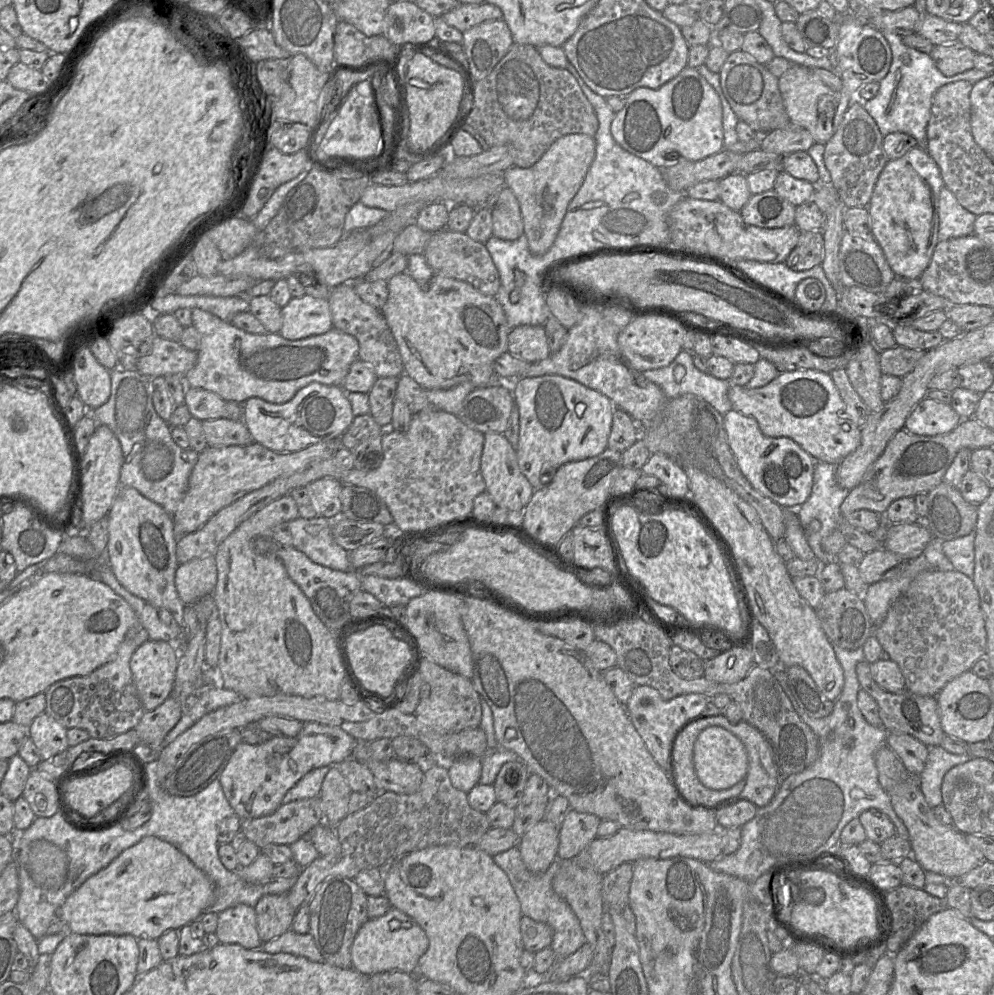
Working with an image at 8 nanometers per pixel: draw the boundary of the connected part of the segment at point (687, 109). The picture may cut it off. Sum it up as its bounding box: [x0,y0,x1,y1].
[612,66,723,169]

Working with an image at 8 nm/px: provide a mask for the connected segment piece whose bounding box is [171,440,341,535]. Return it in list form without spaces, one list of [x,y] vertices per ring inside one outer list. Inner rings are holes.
[[[340,440],[319,442],[293,453],[278,453],[256,442],[242,446],[207,447],[199,453],[185,495],[171,515],[176,533],[184,535],[197,531],[214,514],[246,494],[318,461],[333,458],[340,447]]]

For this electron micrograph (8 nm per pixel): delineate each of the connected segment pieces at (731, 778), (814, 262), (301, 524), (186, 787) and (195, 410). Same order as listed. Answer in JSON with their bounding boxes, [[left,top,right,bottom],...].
[[694,726,748,790],[784,231,824,271],[288,517,352,572],[165,729,241,797],[185,387,226,421]]

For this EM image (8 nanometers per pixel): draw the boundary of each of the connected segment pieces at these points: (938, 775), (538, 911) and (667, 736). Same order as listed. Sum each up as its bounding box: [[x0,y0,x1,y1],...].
[[919,745,971,808],[493,846,586,958],[625,686,709,774]]

